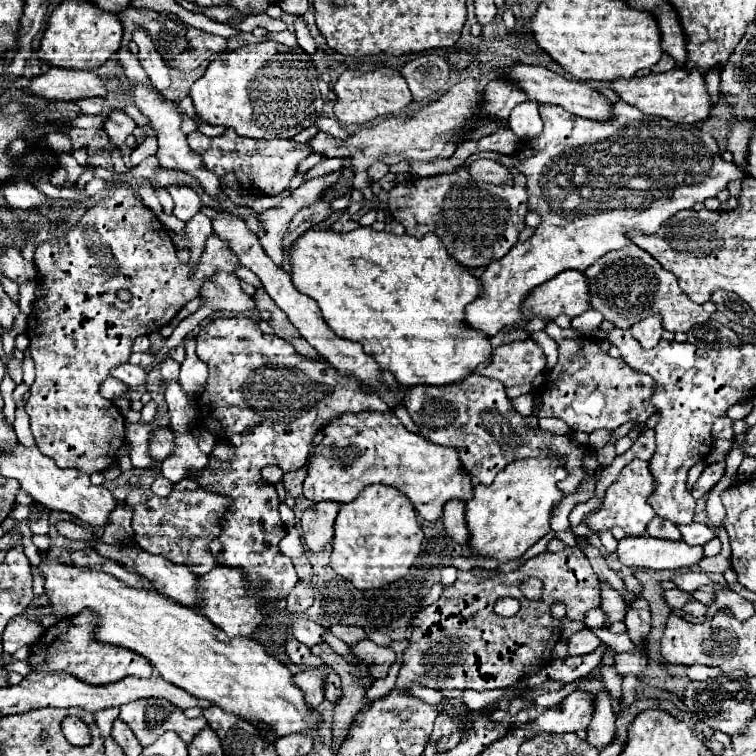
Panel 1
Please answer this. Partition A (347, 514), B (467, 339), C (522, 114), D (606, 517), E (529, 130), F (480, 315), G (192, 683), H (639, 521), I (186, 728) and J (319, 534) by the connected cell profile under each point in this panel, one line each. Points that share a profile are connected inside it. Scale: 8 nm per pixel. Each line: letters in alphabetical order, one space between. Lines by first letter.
A
B
C E
D H
F
G
I
J

